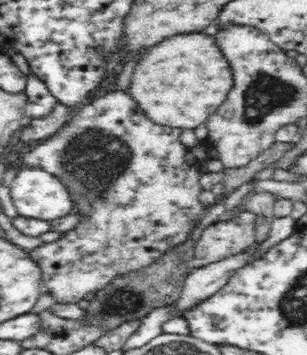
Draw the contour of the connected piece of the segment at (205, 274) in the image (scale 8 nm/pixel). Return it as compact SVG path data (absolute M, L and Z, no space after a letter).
M254 241L245 246L240 252L228 255L211 265L206 265L189 273L185 289L181 292L177 302L183 311L192 306L197 300L210 296L219 291L239 269L247 267L257 255L261 253L264 241Z

